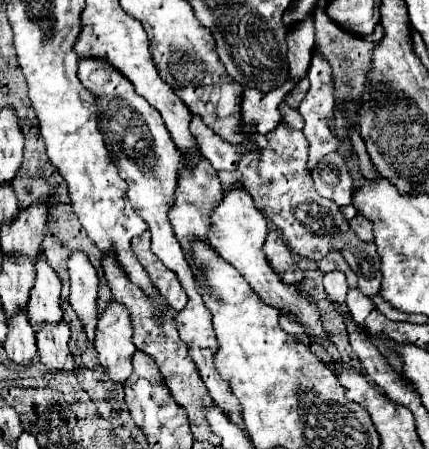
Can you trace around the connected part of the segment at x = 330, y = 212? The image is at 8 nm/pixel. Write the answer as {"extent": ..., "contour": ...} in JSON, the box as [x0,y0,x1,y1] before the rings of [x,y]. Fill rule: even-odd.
{"extent":[219,125,381,297],"contour":[[[279,125],[275,131],[267,135],[269,145],[259,153],[245,153],[235,171],[219,173],[221,185],[227,187],[235,175],[239,175],[243,187],[247,187],[255,199],[255,205],[271,223],[285,235],[287,245],[313,261],[323,259],[329,251],[341,251],[349,267],[359,273],[359,291],[367,297],[373,297],[381,291],[381,259],[377,255],[377,247],[373,243],[361,241],[349,227],[349,221],[343,217],[339,207],[329,199],[317,195],[313,187],[313,179],[305,169],[307,149],[305,135],[287,125]]]}

